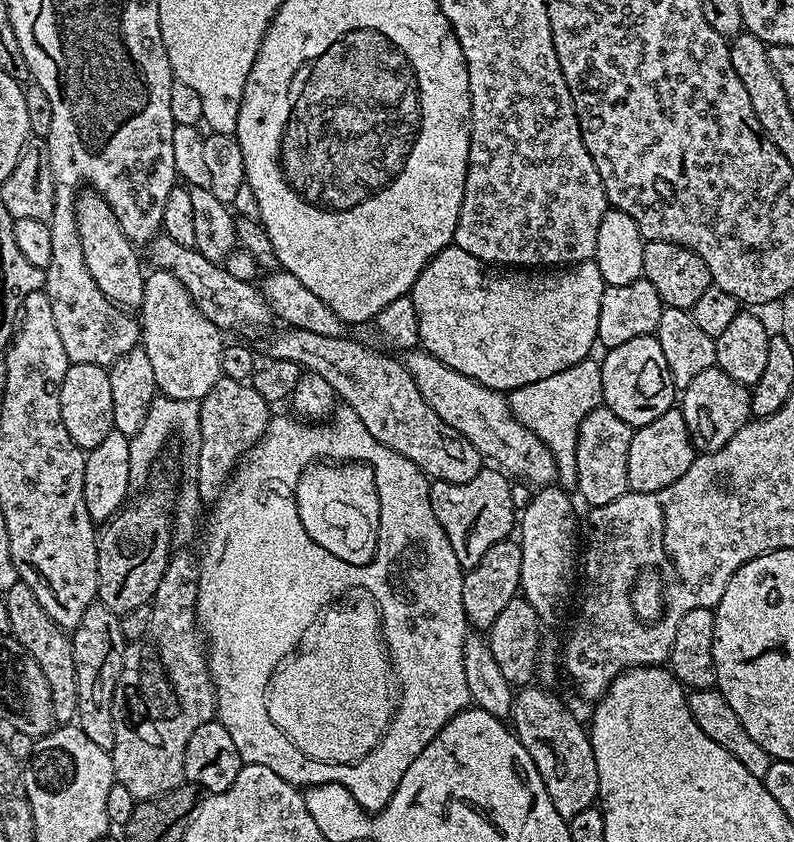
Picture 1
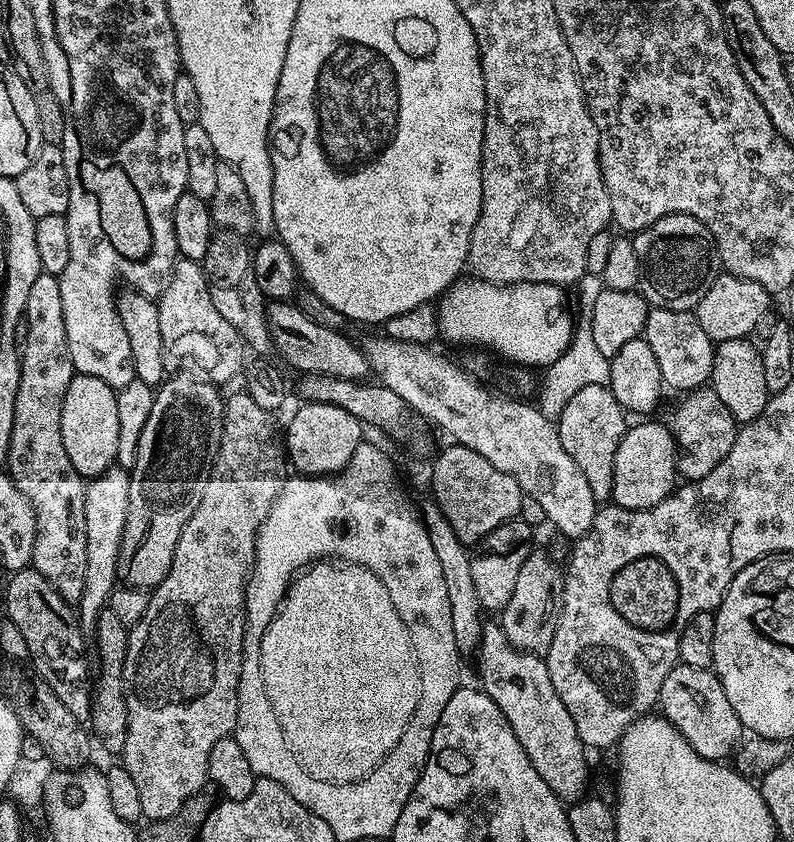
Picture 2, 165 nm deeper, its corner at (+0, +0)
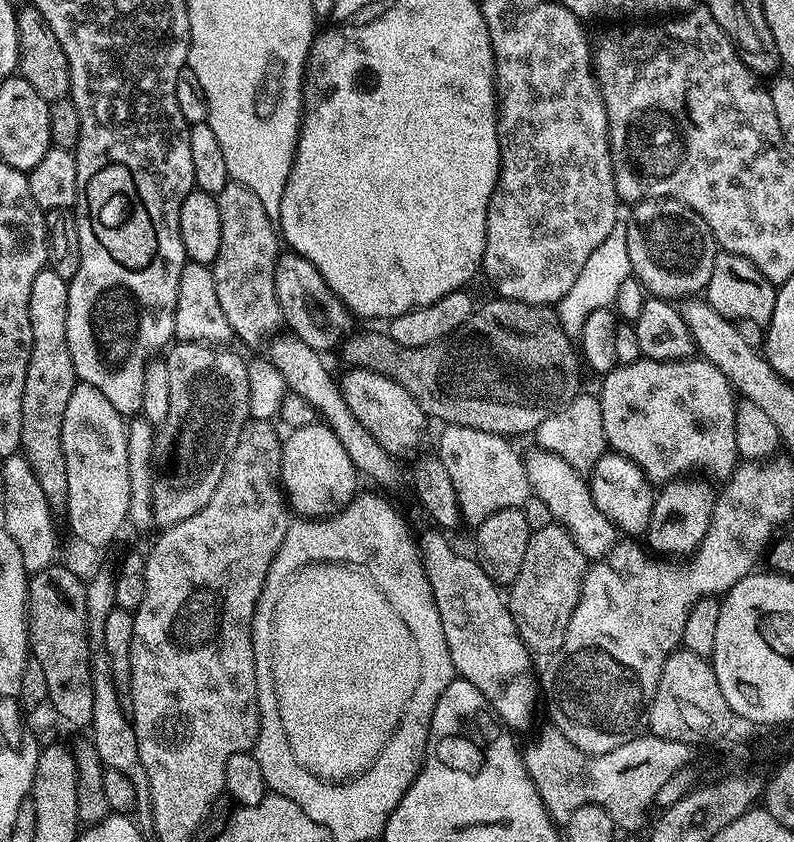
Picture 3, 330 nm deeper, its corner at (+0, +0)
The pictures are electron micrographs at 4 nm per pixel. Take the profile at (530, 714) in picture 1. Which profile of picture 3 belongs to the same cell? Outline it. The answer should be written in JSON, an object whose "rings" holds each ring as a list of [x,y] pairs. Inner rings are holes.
{"rings":[[[432,531],[436,532],[419,537],[418,547],[459,679],[478,686],[509,729],[528,728],[536,716],[538,672],[532,669],[533,653],[522,642],[518,626],[514,626],[505,593],[482,570],[479,560],[455,552],[443,531]]]}

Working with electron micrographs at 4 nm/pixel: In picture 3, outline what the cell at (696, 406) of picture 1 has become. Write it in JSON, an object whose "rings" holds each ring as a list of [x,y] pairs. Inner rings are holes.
{"rings":[[[688,474],[683,478],[669,480],[661,487],[664,488],[661,492],[659,489],[655,493],[654,510],[650,514],[650,526],[646,533],[646,539],[655,553],[680,558],[695,552],[706,536],[718,492],[715,487],[712,489],[711,479],[699,480],[696,476],[699,475]]]}

